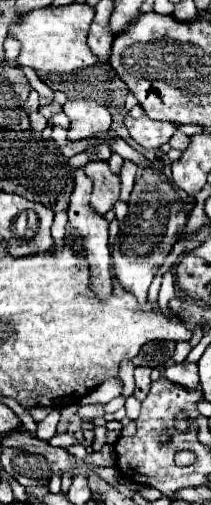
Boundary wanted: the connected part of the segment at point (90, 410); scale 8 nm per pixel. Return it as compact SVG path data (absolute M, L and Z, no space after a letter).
M91 403L91 405L83 405L83 407L79 407L77 415L79 415L81 419L87 421L87 419L93 419L93 417L103 417L103 415L105 415L105 409L103 409L101 403Z

